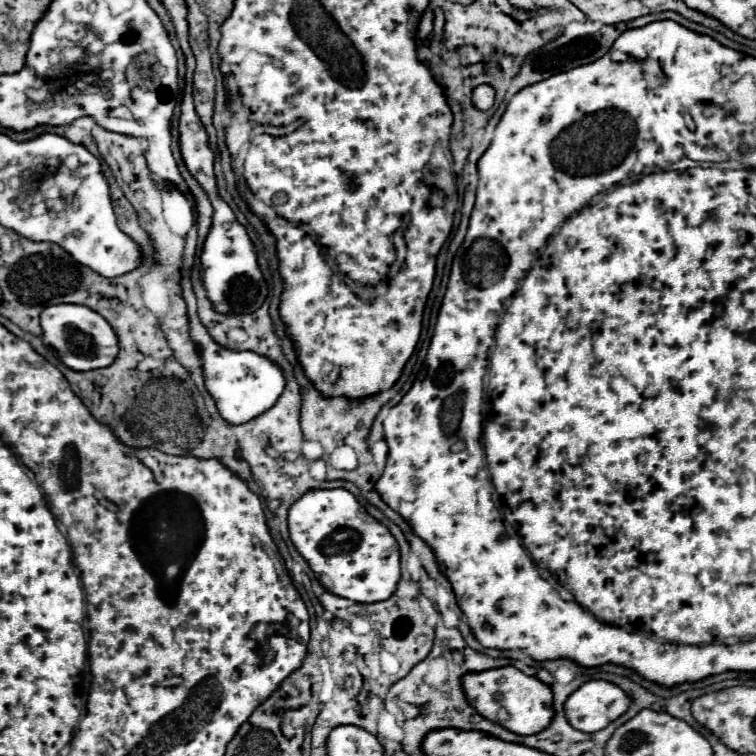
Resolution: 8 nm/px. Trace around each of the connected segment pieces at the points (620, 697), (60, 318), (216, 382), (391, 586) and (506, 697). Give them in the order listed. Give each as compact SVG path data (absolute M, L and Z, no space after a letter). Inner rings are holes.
M588 681L568 697L564 711L572 727L584 733L596 733L628 707L630 699L620 687L606 681Z
M70 303L50 305L40 315L40 327L42 327L42 343L46 347L52 347L68 369L90 371L108 367L118 355L118 339L114 329L106 323L102 315L98 315L90 307Z
M196 225L188 231L186 235L186 245L184 245L184 257L182 257L182 297L186 301L188 307L188 321L190 321L190 335L192 335L192 343L196 343L196 347L200 347L200 357L202 357L202 371L204 371L204 385L206 391L212 395L212 399L216 401L218 413L222 415L222 419L230 425L242 425L248 423L250 419L262 415L264 411L268 411L276 399L280 397L280 393L284 391L284 375L280 371L280 367L276 363L272 363L270 359L252 353L252 351L230 351L220 347L218 343L212 341L212 337L208 335L206 327L198 321L196 315L196 297L192 293L192 285L190 285L190 277L188 277L188 269L194 263L194 253L196 253Z
M308 491L290 507L288 531L296 551L330 593L356 603L384 601L394 593L400 579L398 543L382 523L362 509L350 491Z
M500 667L488 669L480 673L466 673L462 679L464 695L468 703L484 715L484 719L512 731L518 735L534 735L548 727L554 711L552 711L552 691L536 677L528 677L516 667Z

